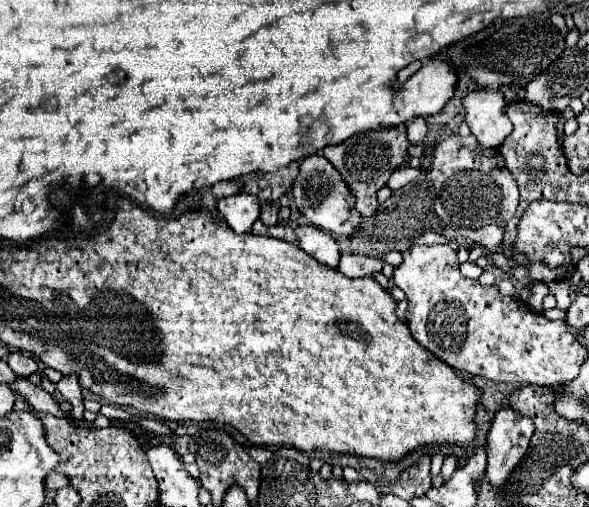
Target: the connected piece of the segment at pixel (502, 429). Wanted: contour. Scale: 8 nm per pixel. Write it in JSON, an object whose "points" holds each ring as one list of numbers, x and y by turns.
{"points":[[503,408,495,414,491,430,487,434,487,476,493,486,501,488,513,466,523,458,529,440,533,436,533,422,519,414,513,414,511,408]]}

